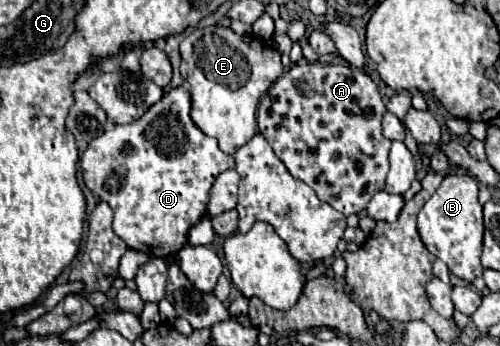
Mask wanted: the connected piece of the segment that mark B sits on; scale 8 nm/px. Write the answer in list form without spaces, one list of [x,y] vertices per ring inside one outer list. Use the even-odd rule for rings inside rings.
[[[446,175],[438,191],[426,201],[417,216],[417,230],[422,243],[432,255],[442,259],[450,273],[472,283],[482,275],[482,205],[478,203],[478,183],[470,175]]]

